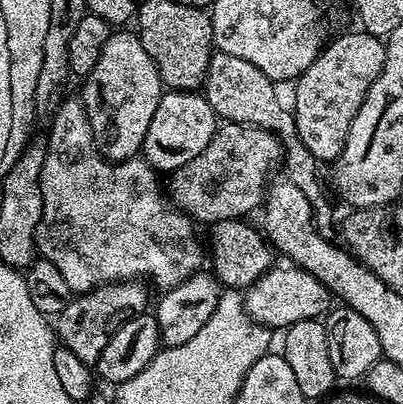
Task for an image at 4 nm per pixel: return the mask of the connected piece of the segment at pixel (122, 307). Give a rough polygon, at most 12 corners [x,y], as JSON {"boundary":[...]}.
{"boundary":[[145,283],[78,294],[56,318],[61,347],[97,365],[108,338],[147,311]]}

